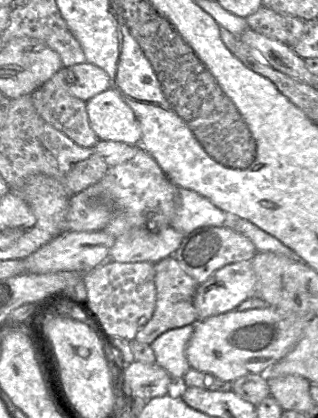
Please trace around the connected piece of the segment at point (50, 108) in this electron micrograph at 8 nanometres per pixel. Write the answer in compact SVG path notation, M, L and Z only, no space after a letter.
M62 67L46 83L31 94L37 113L43 120L72 139L76 144L92 148L99 141L89 123L87 102L73 96L66 82L66 67Z

